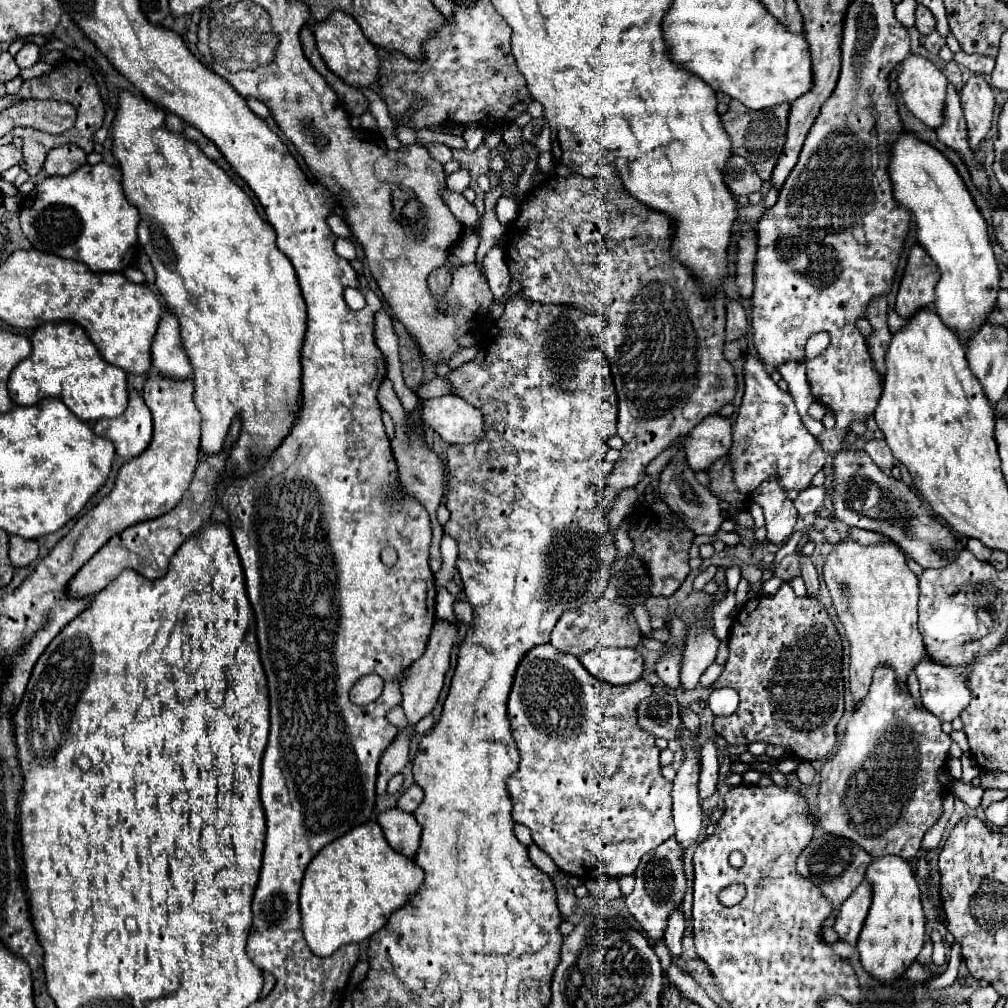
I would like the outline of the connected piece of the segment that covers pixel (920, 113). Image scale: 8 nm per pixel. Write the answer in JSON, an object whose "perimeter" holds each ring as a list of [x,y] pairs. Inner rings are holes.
{"perimeter":[[[908,54],[898,62],[896,72],[896,82],[908,110],[926,126],[940,126],[948,84],[946,76],[928,58],[918,54]]]}

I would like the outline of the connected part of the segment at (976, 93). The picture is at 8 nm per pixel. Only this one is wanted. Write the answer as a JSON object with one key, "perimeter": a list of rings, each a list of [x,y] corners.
{"perimeter":[[[972,76],[960,90],[962,110],[968,124],[968,144],[974,154],[980,150],[980,142],[992,126],[994,94],[990,84],[982,76]]]}

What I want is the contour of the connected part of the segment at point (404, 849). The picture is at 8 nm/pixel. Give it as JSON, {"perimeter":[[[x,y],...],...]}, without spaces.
{"perimeter":[[[388,808],[378,816],[378,824],[384,830],[384,836],[396,852],[414,858],[420,842],[420,824],[416,822],[412,812],[404,812],[400,808]]]}

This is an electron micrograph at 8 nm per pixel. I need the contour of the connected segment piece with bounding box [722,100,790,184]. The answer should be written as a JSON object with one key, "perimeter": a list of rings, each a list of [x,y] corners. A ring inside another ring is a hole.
{"perimeter":[[[732,100],[728,112],[722,116],[722,124],[732,140],[732,150],[746,158],[748,162],[752,162],[752,166],[756,168],[756,172],[760,174],[760,178],[768,184],[772,178],[772,170],[776,168],[776,162],[784,150],[784,142],[786,142],[786,128],[788,128],[788,112],[790,112],[790,104],[778,104],[774,108],[766,108],[766,110],[750,110],[746,108],[742,102]]]}

